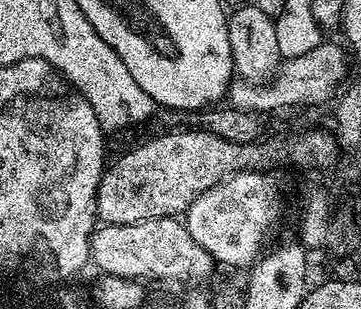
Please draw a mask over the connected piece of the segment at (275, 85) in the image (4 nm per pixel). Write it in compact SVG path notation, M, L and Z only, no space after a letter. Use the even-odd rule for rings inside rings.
M312 53L311 57L284 60L272 79L264 82L253 82L235 79L227 90L226 100L232 109L266 114L266 109L279 109L282 105L327 105L334 102L331 89L339 81L339 53Z

